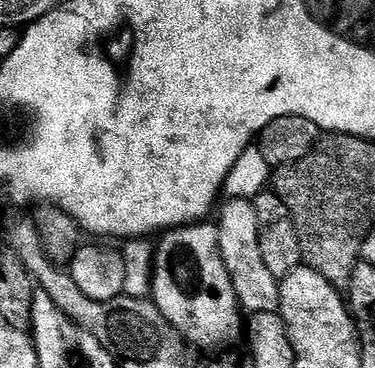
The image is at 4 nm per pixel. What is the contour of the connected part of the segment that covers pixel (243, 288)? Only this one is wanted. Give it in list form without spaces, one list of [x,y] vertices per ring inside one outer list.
[[[232,199],[227,203],[229,205],[225,207],[220,221],[218,220],[218,239],[220,254],[226,263],[230,283],[234,283],[240,308],[249,314],[277,312],[280,308],[280,281],[270,275],[270,271],[266,271],[266,263],[262,263],[262,247],[258,247],[256,206],[248,199]]]

